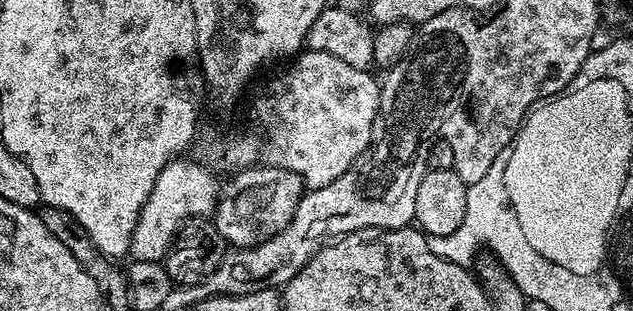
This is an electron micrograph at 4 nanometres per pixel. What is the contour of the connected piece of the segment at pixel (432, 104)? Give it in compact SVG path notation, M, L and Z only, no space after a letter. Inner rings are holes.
M450 31L450 35L426 35L422 43L413 37L405 57L389 68L382 79L374 137L364 154L348 171L336 177L336 181L307 190L291 223L282 232L263 238L259 247L246 247L236 252L235 268L227 266L215 271L208 280L215 292L247 295L249 291L263 290L266 284L285 284L289 276L304 269L307 261L327 241L369 227L396 229L414 223L416 194L425 175L430 131L438 121L436 117L442 101L448 101L448 105L454 103L452 113L458 111L458 115L452 117L452 135L458 135L458 139L474 139L474 135L462 135L462 87L466 87L474 63L466 59L466 43L462 43L458 35L462 35L462 31ZM416 121L420 121L419 126ZM415 128L418 128L418 137L416 133L410 133ZM421 136L428 142L414 143Z

